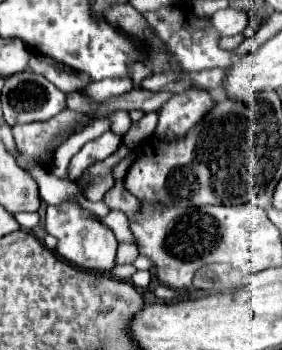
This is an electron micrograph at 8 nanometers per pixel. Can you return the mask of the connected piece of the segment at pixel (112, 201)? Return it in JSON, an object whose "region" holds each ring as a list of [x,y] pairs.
{"region":[[[118,179],[114,183],[114,187],[104,195],[104,203],[110,209],[120,209],[124,213],[128,213],[128,217],[132,217],[132,209],[136,209],[136,205],[140,205],[140,201],[128,193],[128,189],[124,187],[124,179]]]}

